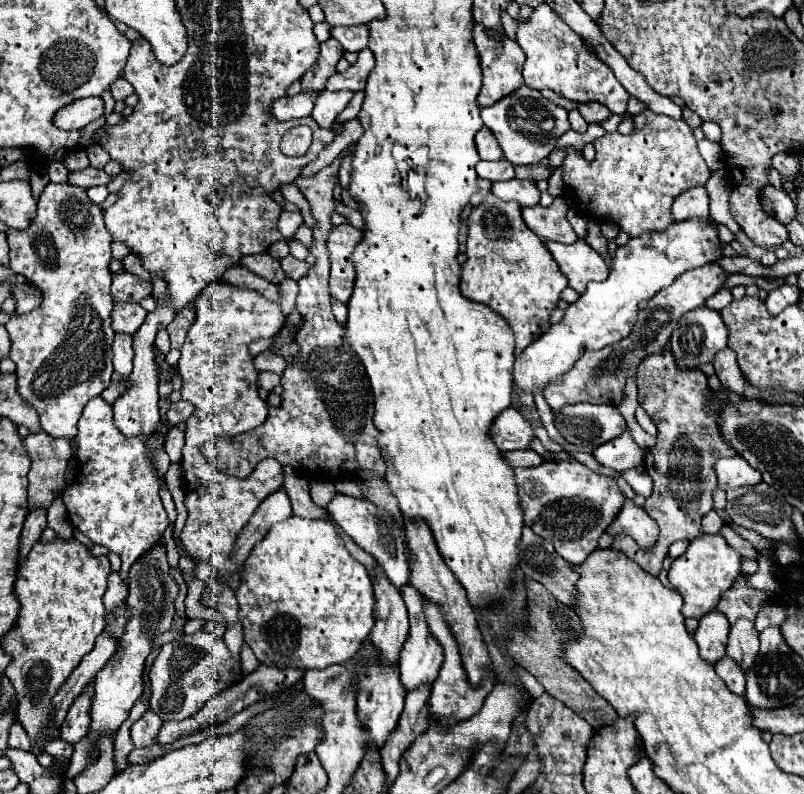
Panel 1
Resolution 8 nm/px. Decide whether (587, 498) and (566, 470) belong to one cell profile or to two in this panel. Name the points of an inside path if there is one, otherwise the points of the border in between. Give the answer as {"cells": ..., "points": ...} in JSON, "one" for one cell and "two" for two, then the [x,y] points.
{"cells":"one","points":[[574,486]]}

